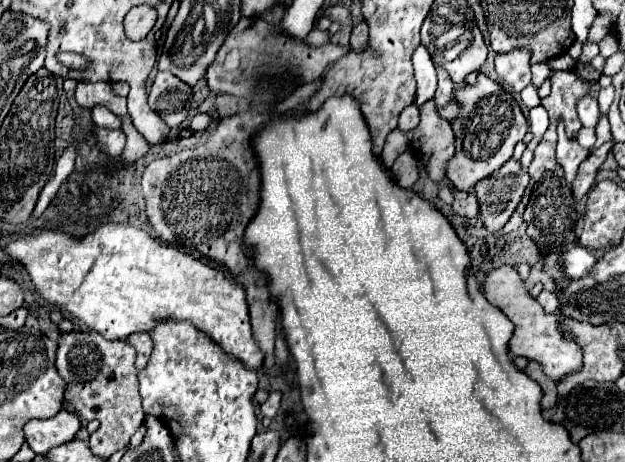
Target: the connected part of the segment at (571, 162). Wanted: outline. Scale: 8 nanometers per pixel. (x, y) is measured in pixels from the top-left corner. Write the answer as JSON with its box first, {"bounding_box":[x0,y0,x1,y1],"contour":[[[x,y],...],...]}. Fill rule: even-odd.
{"bounding_box":[556,123,588,183],"contour":[[[558,123],[558,149],[556,149],[556,159],[558,163],[564,167],[566,171],[566,181],[572,183],[576,173],[578,173],[578,167],[580,163],[586,159],[588,151],[582,149],[578,143],[570,141],[564,133],[564,123]]]}

